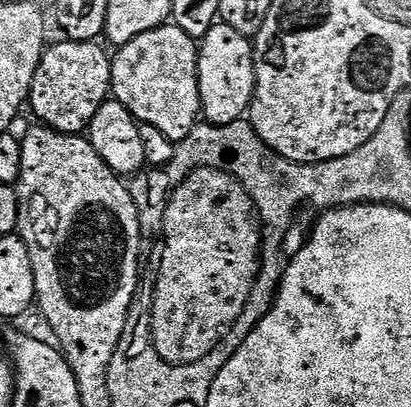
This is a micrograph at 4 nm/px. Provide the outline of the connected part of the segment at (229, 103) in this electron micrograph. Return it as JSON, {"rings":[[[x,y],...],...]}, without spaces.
{"rings":[[[217,22],[200,41],[198,49],[198,84],[205,122],[228,125],[249,112],[254,99],[254,44],[249,38],[224,22]]]}

